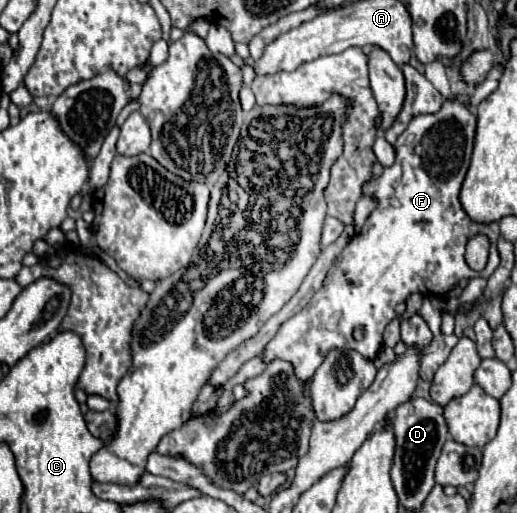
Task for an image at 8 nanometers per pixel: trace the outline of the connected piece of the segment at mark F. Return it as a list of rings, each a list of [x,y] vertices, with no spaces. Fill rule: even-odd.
[[[445,100],[435,114],[415,116],[395,142],[395,162],[383,168],[381,176],[371,176],[363,184],[363,196],[377,200],[363,230],[347,244],[341,256],[331,266],[323,288],[311,298],[307,308],[287,320],[275,338],[267,344],[263,356],[249,360],[229,382],[217,402],[217,408],[227,408],[233,396],[233,386],[243,384],[251,376],[259,376],[267,360],[283,358],[293,364],[295,374],[307,382],[315,368],[331,348],[357,350],[373,360],[383,346],[383,330],[397,316],[397,304],[403,304],[409,294],[445,296],[459,280],[475,276],[489,278],[499,266],[497,240],[499,224],[475,224],[465,214],[459,202],[459,190],[469,168],[477,118],[469,106],[459,100]],[[475,234],[485,234],[491,242],[489,262],[481,272],[475,272],[465,262],[465,244]],[[365,326],[363,340],[353,340],[353,330]]]

